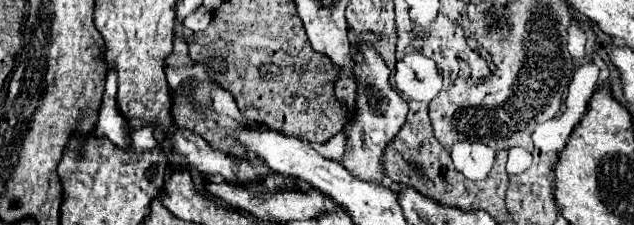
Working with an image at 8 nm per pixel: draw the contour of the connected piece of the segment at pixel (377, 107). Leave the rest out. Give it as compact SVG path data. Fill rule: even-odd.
M366 43L352 45L352 57L354 57L354 77L358 81L358 101L354 101L354 117L348 117L346 127L342 129L346 137L346 153L342 157L342 165L352 175L364 181L384 183L380 155L406 121L408 103L392 89L390 69L382 61L382 57L378 57L378 53L370 49L370 45Z

